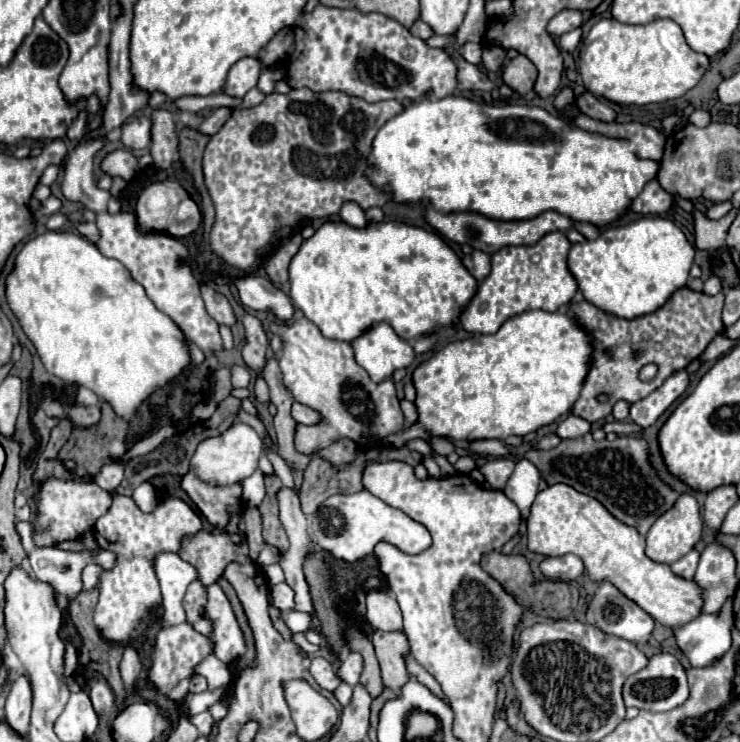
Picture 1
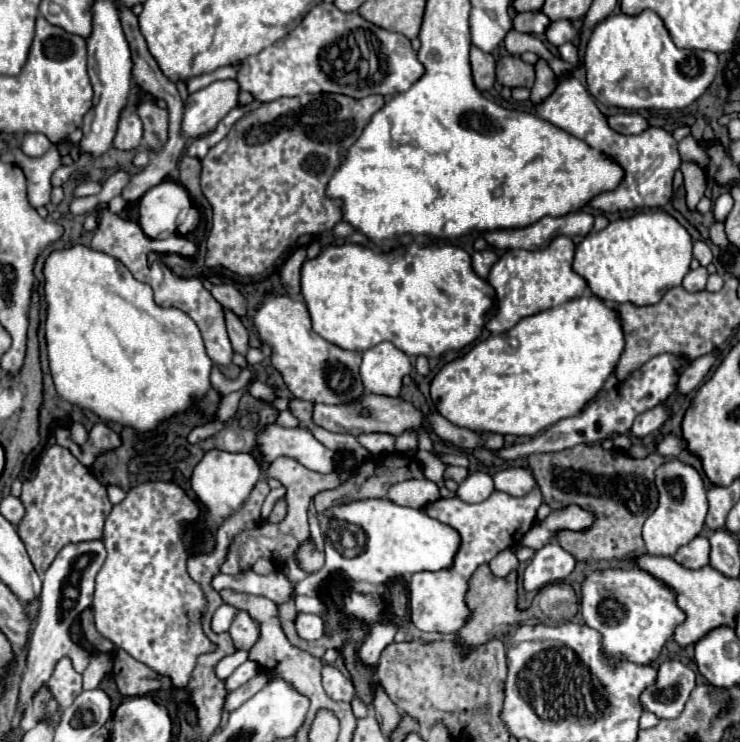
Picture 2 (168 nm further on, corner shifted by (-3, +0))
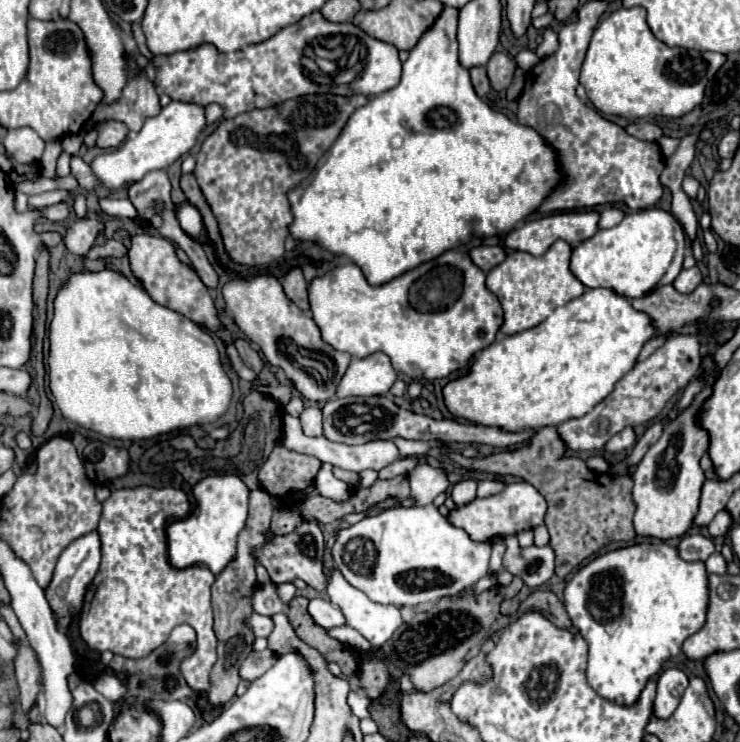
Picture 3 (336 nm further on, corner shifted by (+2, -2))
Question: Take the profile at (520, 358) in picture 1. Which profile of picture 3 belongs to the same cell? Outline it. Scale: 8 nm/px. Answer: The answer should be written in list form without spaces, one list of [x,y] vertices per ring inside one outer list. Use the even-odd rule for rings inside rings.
[[[587,289],[581,297],[557,307],[543,323],[495,339],[479,351],[469,371],[443,387],[443,399],[449,413],[485,427],[499,427],[507,433],[523,433],[541,427],[557,427],[567,419],[589,413],[613,385],[635,365],[641,347],[653,337],[653,327],[645,313],[637,313],[629,299],[609,289]]]

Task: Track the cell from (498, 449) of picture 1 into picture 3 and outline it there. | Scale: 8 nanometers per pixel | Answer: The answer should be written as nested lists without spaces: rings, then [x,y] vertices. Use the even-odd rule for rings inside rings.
[[[675,335],[665,341],[651,357],[637,363],[627,375],[623,375],[615,389],[597,403],[587,415],[579,419],[569,419],[557,425],[557,433],[565,443],[567,451],[601,451],[603,445],[619,433],[623,427],[637,427],[641,423],[653,421],[661,415],[667,401],[685,389],[685,385],[695,379],[701,367],[699,339],[695,335]]]

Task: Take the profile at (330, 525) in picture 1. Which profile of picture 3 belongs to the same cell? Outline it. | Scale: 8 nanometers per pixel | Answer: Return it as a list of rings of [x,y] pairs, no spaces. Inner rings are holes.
[[[425,505],[425,507],[393,507],[385,509],[377,515],[365,517],[359,523],[335,531],[335,545],[331,549],[335,567],[343,573],[343,577],[357,589],[369,595],[369,599],[385,605],[395,607],[409,607],[419,603],[437,601],[441,597],[459,595],[463,589],[473,587],[479,577],[483,577],[489,569],[489,557],[491,557],[491,543],[473,543],[469,535],[463,529],[453,527],[439,511],[437,507]],[[359,539],[363,547],[353,551],[349,545]]]

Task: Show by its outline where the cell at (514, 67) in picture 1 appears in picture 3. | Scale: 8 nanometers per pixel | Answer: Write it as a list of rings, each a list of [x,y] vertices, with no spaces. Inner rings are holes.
[[[493,53],[493,57],[487,63],[487,75],[495,91],[505,91],[513,83],[515,71],[517,71],[517,63],[505,53]]]

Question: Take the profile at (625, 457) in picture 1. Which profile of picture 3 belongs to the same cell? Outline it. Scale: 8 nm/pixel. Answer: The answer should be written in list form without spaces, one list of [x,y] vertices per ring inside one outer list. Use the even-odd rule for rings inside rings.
[[[543,427],[533,431],[529,445],[523,445],[519,449],[505,449],[487,457],[459,459],[459,465],[463,465],[465,469],[521,477],[545,497],[545,523],[551,535],[549,545],[557,555],[555,573],[559,577],[567,577],[575,567],[579,567],[585,559],[593,557],[605,545],[615,541],[631,543],[637,537],[633,529],[633,479],[629,475],[601,475],[591,471],[589,467],[581,467],[581,463],[583,461],[579,457],[565,457],[565,447],[555,427]]]

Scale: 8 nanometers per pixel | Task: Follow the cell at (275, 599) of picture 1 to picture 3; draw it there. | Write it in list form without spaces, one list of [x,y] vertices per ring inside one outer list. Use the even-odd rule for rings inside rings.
[[[325,597],[311,599],[307,605],[307,611],[313,617],[313,621],[317,625],[321,625],[323,629],[337,627],[337,625],[345,623],[345,617],[341,615],[341,611],[337,607],[333,607],[333,603],[329,603],[329,599],[325,599]]]

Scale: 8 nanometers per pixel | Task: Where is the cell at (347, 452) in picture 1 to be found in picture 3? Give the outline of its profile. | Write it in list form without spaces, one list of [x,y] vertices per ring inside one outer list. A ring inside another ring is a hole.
[[[303,519],[295,531],[287,535],[277,535],[271,541],[265,541],[261,547],[253,551],[253,557],[259,565],[263,565],[271,577],[273,583],[287,583],[293,579],[303,579],[307,585],[311,585],[317,591],[325,591],[325,575],[323,575],[323,533],[317,525],[317,521]]]

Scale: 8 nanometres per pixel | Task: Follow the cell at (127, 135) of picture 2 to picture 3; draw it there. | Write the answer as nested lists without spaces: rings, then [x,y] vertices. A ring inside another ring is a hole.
[[[107,121],[99,127],[99,139],[97,139],[97,147],[101,149],[115,149],[119,147],[129,135],[129,129],[125,123],[121,121]]]

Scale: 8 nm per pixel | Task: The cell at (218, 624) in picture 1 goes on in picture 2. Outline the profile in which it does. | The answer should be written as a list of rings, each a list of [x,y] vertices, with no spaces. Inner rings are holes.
[[[238,613],[230,627],[236,649],[250,649],[258,641],[258,623],[248,613]]]

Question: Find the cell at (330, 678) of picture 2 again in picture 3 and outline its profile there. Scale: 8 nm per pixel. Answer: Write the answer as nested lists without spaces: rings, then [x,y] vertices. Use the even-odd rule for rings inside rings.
[[[349,691],[349,695],[347,695],[347,703],[349,703],[349,707],[351,707],[351,711],[361,719],[361,717],[369,717],[369,711],[367,711],[367,707],[369,707],[369,697],[363,693],[363,691]]]

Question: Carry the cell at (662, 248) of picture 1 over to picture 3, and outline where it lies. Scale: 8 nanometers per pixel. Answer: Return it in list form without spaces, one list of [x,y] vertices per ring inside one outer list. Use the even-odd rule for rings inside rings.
[[[643,209],[625,215],[625,219],[611,229],[599,229],[593,237],[583,241],[581,247],[575,247],[571,271],[585,287],[605,287],[627,299],[637,299],[657,285],[673,283],[683,269],[685,247],[685,231],[671,213],[663,209]]]

